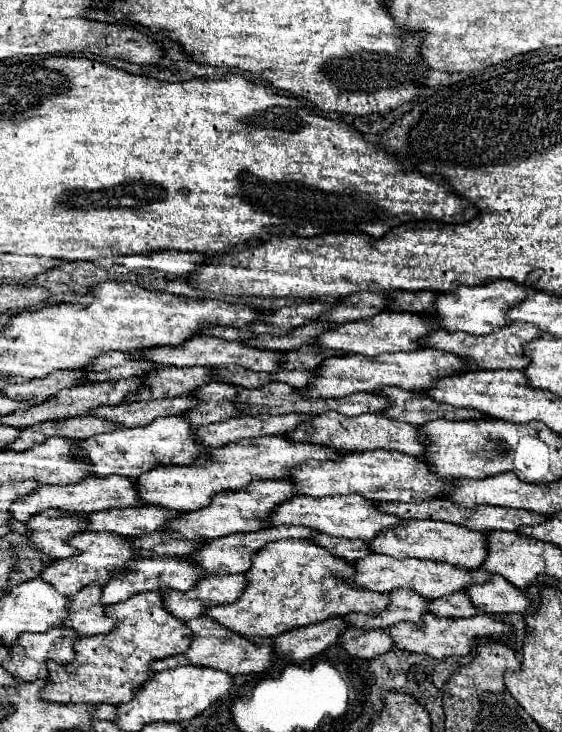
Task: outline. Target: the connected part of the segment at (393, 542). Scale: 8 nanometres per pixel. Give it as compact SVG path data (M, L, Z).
M403 521L391 529L381 531L367 545L371 547L373 553L379 553L379 555L391 555L395 559L415 557L415 559L427 559L427 561L439 561L439 563L453 563L455 567L463 567L463 569L481 567L487 555L485 533L469 531L467 527L459 527L443 521Z

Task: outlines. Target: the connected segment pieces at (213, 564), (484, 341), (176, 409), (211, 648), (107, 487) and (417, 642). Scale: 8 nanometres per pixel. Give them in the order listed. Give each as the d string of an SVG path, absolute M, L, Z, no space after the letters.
M267 527L263 531L255 531L255 533L247 533L247 535L225 535L219 539L211 539L205 541L201 549L191 553L191 559L195 559L195 563L199 563L199 567L203 567L203 571L207 571L209 575L227 575L227 573L245 573L251 567L251 557L267 543L279 541L279 539L307 539L309 535L315 535L315 531L307 529L307 527Z
M513 321L507 327L501 327L499 331L493 331L491 335L483 335L483 337L475 337L475 335L463 335L463 333L449 333L449 331L435 331L431 335L427 335L427 339L423 339L423 343L419 343L421 347L435 347L439 351L447 351L453 353L461 359L467 359L467 371L475 371L475 369L523 369L527 365L527 357L523 355L523 345L531 339L543 337L543 331L539 331L537 327L529 325L529 323L519 323Z
M173 397L159 401L137 401L137 403L121 403L115 407L97 407L91 415L99 419L107 419L117 423L119 427L137 427L147 425L157 417L167 415L183 415L183 411L197 405L197 399L191 397Z
M203 615L187 621L187 627L191 627L191 633L193 633L191 647L181 655L171 655L167 659L159 659L151 663L153 671L165 671L165 669L173 669L179 665L199 665L199 667L211 667L217 671L225 671L229 675L241 675L241 673L261 673L271 667L271 659L273 659L271 641L273 639L265 639L263 643L257 645L255 639L241 637Z
M119 475L111 477L87 477L75 485L39 485L33 493L19 497L11 507L11 517L15 521L27 521L31 515L37 515L45 509L59 509L65 515L83 515L83 513L95 513L103 509L115 509L115 507L141 507L141 499L135 487L133 479L123 479Z
M479 613L475 617L469 619L437 619L433 615L423 615L423 625L419 627L417 623L395 623L395 627L387 627L385 629L391 639L397 643L395 649L401 651L409 651L409 653L421 653L421 655L431 655L435 659L441 657L451 657L451 655L469 655L473 643L477 637L485 637L485 635L501 635L501 633L509 633L511 629L501 623L497 617L487 615L487 613Z

